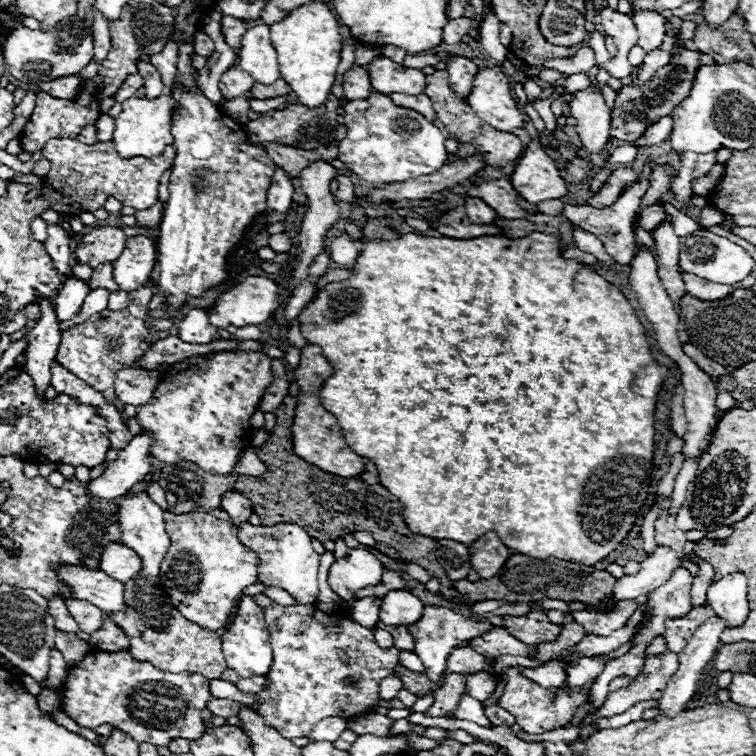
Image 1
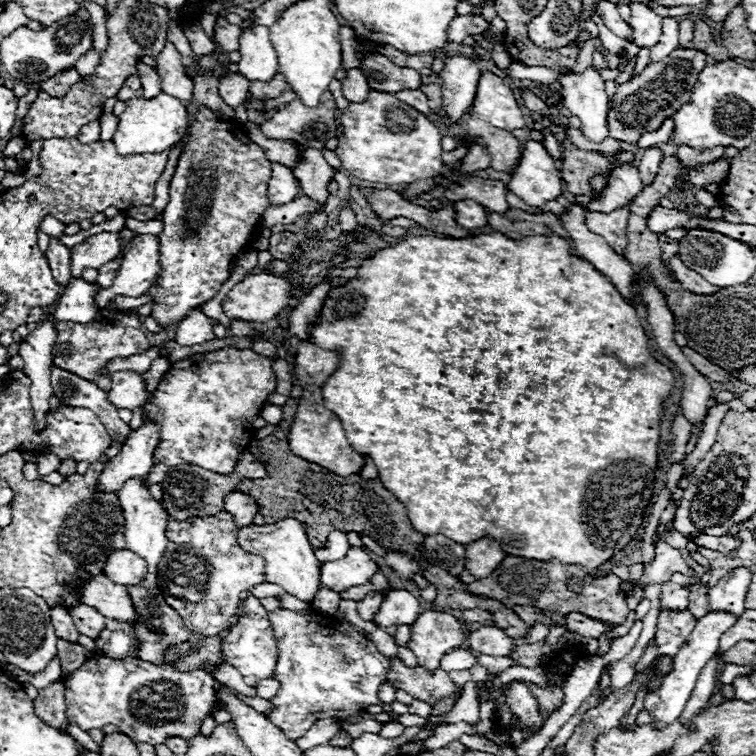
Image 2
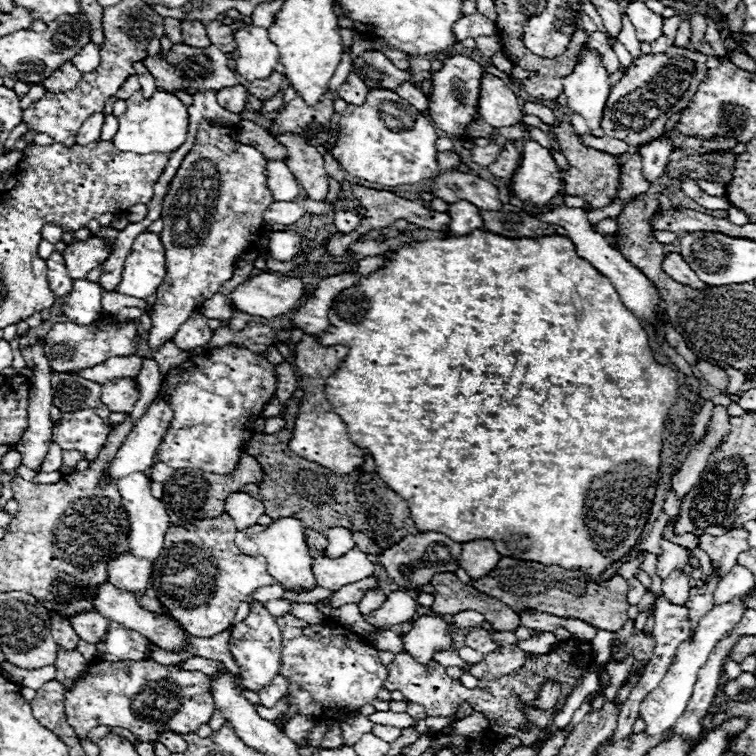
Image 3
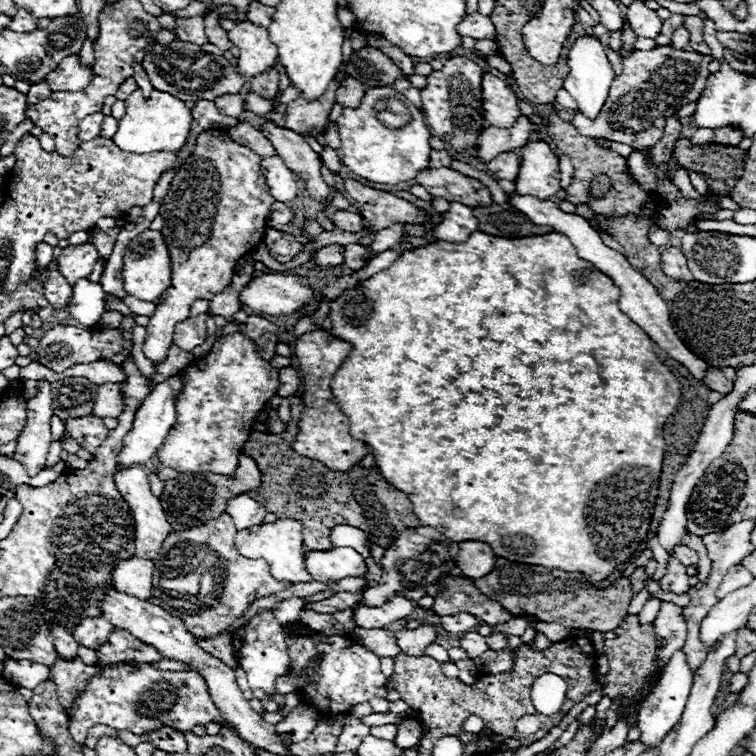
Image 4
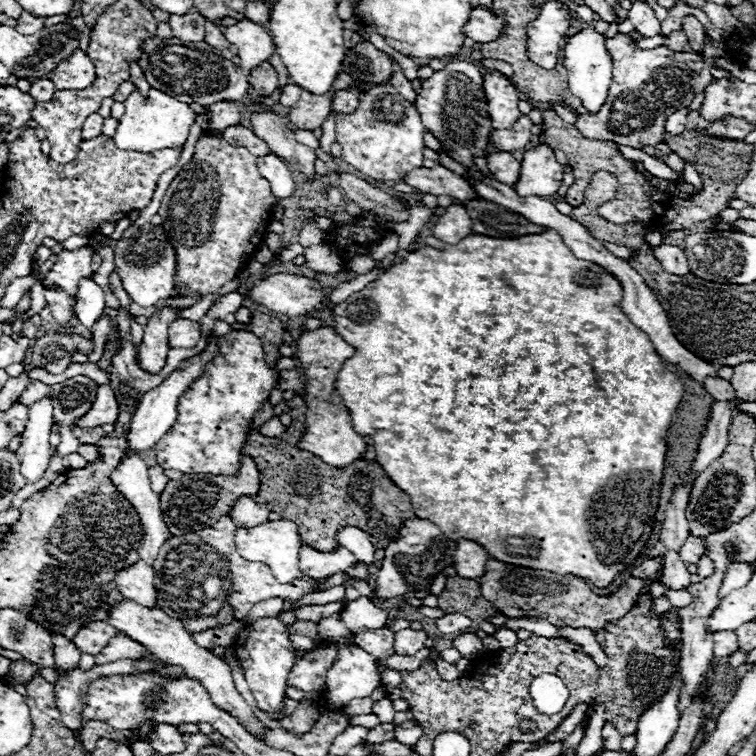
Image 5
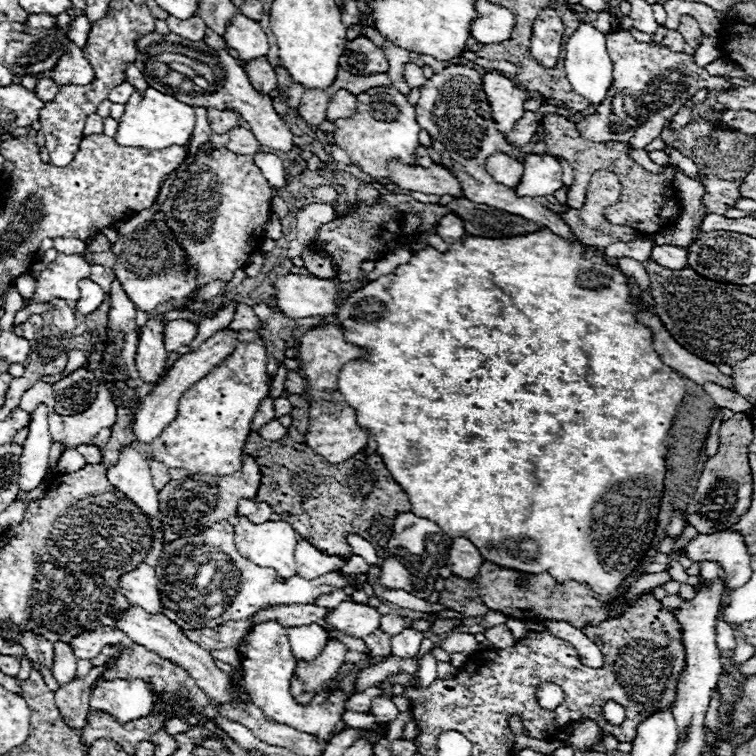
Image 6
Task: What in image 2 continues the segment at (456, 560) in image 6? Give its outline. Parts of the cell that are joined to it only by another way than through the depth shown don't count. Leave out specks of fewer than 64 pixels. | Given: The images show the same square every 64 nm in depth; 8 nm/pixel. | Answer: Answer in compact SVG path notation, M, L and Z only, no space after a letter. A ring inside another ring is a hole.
M490 536L490 538L480 538L472 544L466 544L466 568L476 576L476 578L486 578L502 564L506 558L506 552L502 552L502 546Z

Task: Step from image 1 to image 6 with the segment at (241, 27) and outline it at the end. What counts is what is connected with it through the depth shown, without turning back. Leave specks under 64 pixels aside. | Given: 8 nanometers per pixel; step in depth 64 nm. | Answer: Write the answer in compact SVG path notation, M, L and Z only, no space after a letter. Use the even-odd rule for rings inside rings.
M206 28L206 34L204 34L204 42L210 46L210 48L214 48L214 50L226 50L228 46L226 46L226 42L224 42L224 38L222 36L218 36L214 30L210 30L210 28Z

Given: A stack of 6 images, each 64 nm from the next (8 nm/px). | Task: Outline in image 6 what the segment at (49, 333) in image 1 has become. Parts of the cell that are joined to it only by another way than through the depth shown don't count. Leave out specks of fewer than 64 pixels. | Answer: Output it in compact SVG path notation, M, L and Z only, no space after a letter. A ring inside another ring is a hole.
M40 404L28 422L28 438L22 444L20 456L20 490L36 488L48 472L48 452L50 452L50 432L48 432L48 408Z

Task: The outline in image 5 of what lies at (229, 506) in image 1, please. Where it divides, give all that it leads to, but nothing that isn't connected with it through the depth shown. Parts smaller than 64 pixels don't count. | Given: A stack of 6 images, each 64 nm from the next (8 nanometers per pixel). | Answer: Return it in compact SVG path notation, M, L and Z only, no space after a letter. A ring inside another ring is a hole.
M242 496L236 500L234 508L230 508L230 518L234 520L236 528L238 526L258 526L268 520L268 506L254 502L250 496Z

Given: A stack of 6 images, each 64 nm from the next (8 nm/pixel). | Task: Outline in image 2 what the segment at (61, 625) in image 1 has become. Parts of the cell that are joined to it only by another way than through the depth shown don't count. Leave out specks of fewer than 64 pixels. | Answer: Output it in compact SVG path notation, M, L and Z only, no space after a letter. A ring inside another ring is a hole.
M52 606L50 608L50 616L52 616L52 624L54 624L54 630L56 630L56 636L58 638L64 638L64 640L72 640L76 642L78 640L78 630L76 630L76 624L72 620L72 616L68 614L66 608L62 606Z

